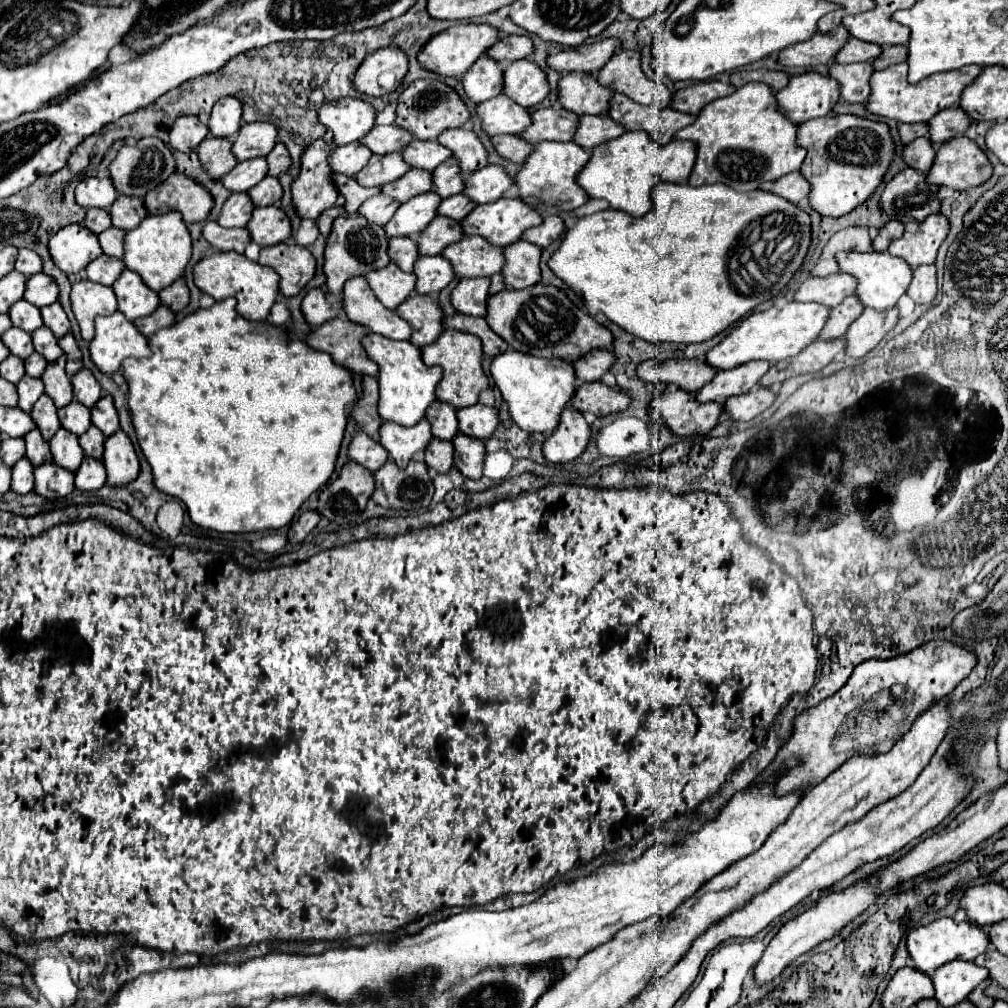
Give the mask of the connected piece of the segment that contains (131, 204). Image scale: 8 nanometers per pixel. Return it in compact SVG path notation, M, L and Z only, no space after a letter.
M119 196L113 202L109 214L111 214L111 224L119 230L125 230L125 232L139 226L139 222L147 216L143 210L141 198L123 198L123 196Z

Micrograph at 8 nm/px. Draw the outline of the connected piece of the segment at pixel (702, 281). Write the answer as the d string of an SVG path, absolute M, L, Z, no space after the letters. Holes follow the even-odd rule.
M661 182L653 188L651 198L653 210L637 220L619 210L603 210L577 218L575 226L567 230L561 246L547 262L551 272L581 296L591 316L601 312L625 332L651 344L691 344L713 338L757 304L775 296L791 280L807 254L807 242L811 240L811 222L807 214L795 204L775 198L775 194L763 194L761 190L739 194L723 184L693 188L689 184ZM783 216L795 220L801 240L791 260L769 260L769 250L783 234Z

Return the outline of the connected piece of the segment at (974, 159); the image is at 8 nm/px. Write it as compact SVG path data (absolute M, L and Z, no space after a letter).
M957 136L937 148L935 162L925 180L935 186L967 190L983 184L993 174L985 152L967 136Z

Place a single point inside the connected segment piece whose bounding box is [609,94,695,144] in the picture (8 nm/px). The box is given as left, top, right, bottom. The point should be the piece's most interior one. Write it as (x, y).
(660, 124)

